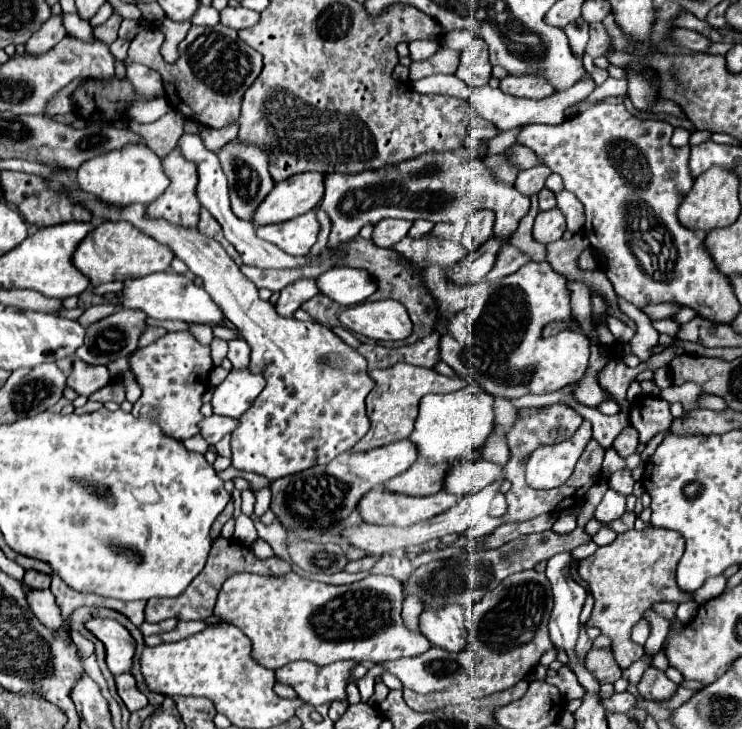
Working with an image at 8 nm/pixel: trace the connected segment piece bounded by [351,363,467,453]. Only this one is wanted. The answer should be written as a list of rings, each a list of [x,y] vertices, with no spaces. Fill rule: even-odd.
[[[397,363],[387,369],[373,369],[369,375],[375,379],[373,391],[367,395],[367,415],[371,419],[371,429],[369,433],[351,449],[353,453],[357,451],[369,451],[399,439],[407,439],[413,431],[415,419],[417,419],[417,405],[419,399],[427,393],[451,393],[459,391],[467,385],[465,379],[461,377],[445,377],[433,369],[425,367],[415,367],[415,365],[405,365]]]

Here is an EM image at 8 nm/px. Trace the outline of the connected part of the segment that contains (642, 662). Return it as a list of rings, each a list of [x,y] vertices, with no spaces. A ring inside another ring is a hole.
[[[643,657],[643,659],[639,659],[637,663],[633,663],[629,669],[625,669],[623,671],[623,677],[631,683],[631,685],[637,685],[639,683],[639,679],[641,679],[641,675],[643,675],[643,671],[647,669],[651,665],[651,657]]]

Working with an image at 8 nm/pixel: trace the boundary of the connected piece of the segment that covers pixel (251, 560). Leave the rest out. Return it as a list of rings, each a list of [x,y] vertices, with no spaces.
[[[219,537],[209,553],[207,565],[203,571],[197,576],[197,581],[193,581],[193,585],[189,585],[189,589],[185,589],[185,593],[181,593],[181,597],[173,597],[173,599],[149,599],[147,607],[145,607],[145,621],[149,623],[159,623],[163,619],[175,617],[175,619],[183,619],[183,621],[203,621],[207,617],[213,615],[213,605],[217,599],[217,593],[221,589],[221,585],[225,580],[235,573],[257,573],[257,575],[285,575],[291,573],[291,565],[279,557],[271,557],[267,561],[257,559],[249,547],[245,547],[243,543],[235,541],[235,539],[223,539]]]

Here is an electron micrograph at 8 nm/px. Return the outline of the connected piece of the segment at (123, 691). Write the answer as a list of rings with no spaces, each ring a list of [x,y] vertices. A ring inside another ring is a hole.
[[[129,673],[117,675],[115,683],[117,683],[117,693],[129,711],[137,711],[149,703],[147,697],[143,693],[139,693],[139,689],[135,687],[135,679]]]

